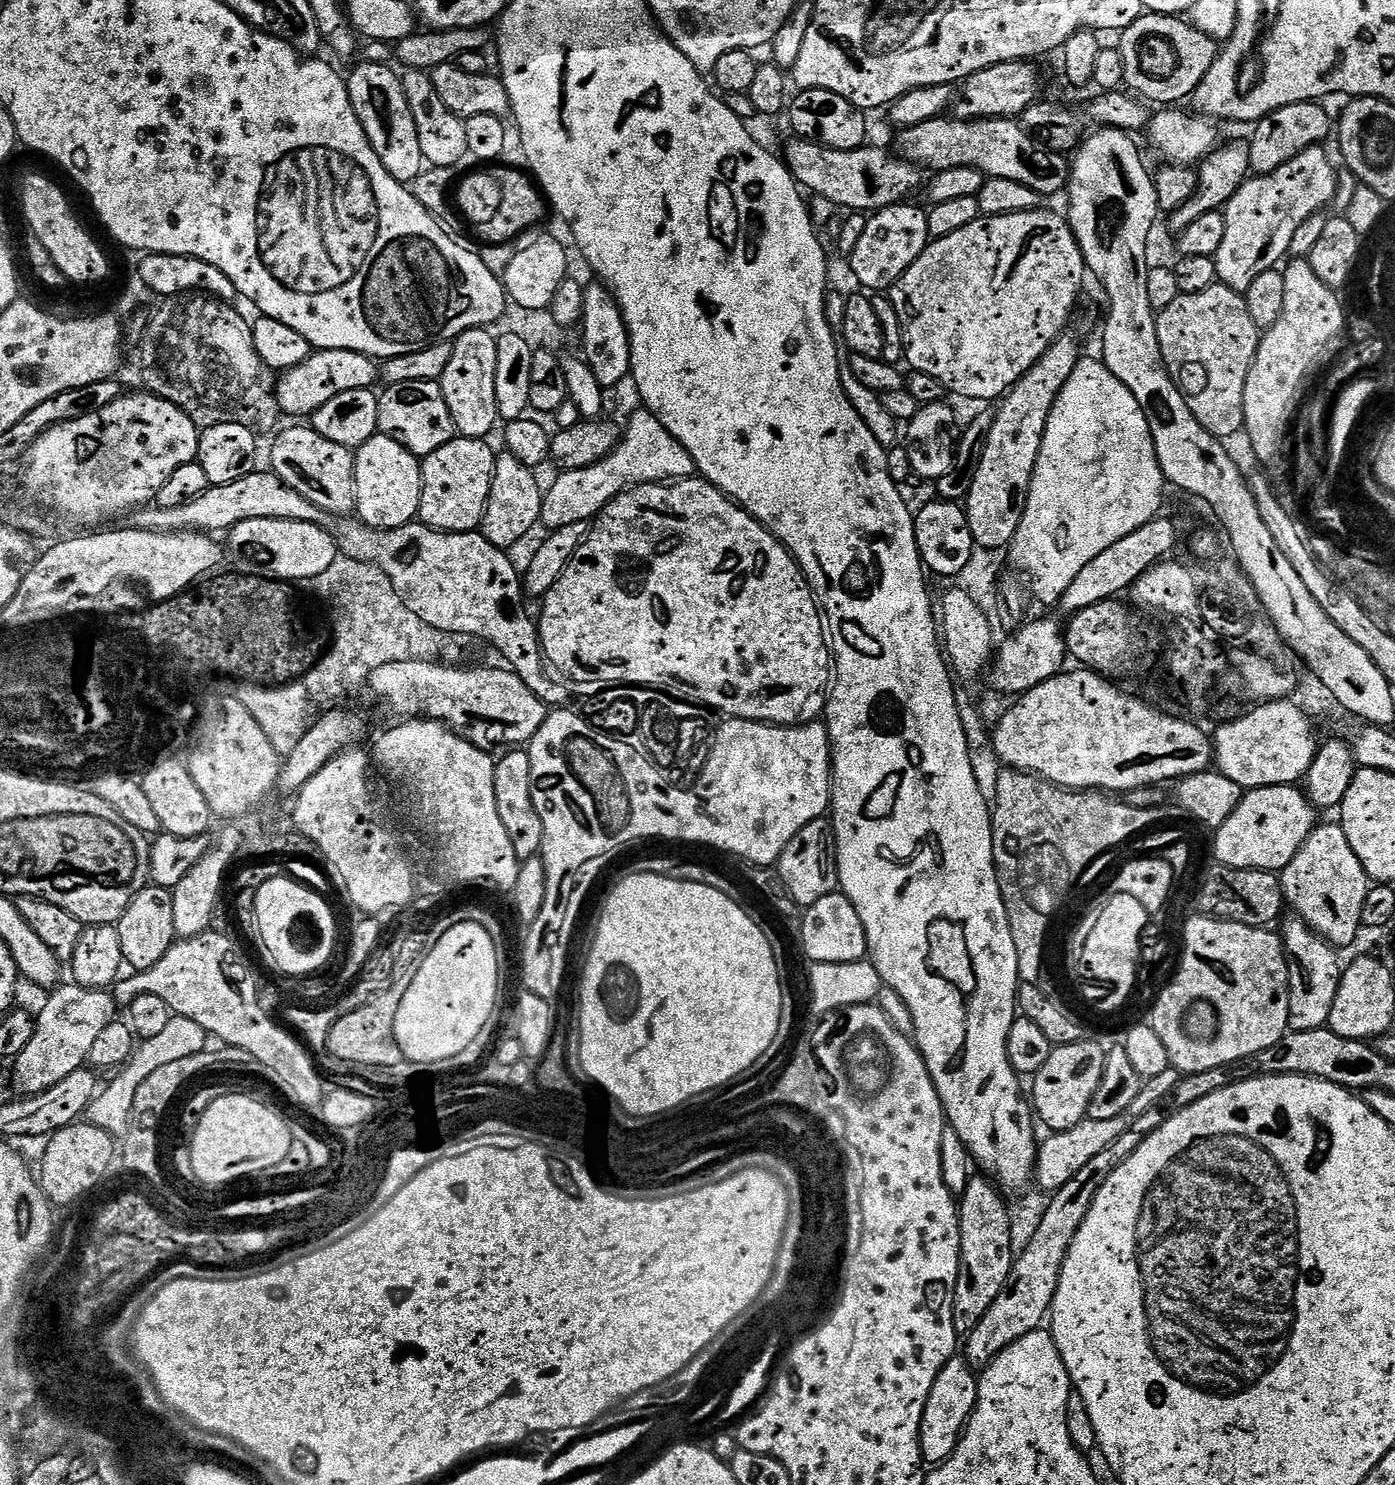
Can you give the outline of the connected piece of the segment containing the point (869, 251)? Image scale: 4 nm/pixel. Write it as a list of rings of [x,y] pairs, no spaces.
[[[892,204],[873,213],[856,248],[848,256],[852,274],[857,282],[865,287],[865,291],[884,292],[891,289],[930,243],[927,211],[923,207],[920,209],[911,204]]]

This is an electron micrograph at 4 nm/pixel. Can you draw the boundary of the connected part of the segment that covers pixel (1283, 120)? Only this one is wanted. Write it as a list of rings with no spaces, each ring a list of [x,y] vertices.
[[[1309,102],[1306,104],[1291,104],[1282,106],[1270,114],[1266,114],[1261,120],[1255,121],[1251,129],[1252,138],[1247,141],[1249,146],[1249,166],[1257,176],[1265,176],[1278,166],[1290,162],[1290,158],[1298,158],[1302,150],[1315,148],[1323,145],[1328,135],[1333,135],[1334,120],[1328,117],[1325,105],[1320,102]]]

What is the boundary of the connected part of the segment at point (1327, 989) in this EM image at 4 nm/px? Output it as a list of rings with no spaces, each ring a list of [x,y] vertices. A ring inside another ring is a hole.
[[[1285,919],[1282,939],[1288,953],[1288,1027],[1291,1031],[1318,1030],[1325,1027],[1338,994],[1342,975],[1341,953],[1313,932],[1305,920]]]

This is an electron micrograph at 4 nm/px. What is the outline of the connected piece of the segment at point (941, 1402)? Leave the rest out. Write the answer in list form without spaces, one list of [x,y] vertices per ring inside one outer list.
[[[957,1354],[942,1366],[938,1378],[934,1378],[934,1386],[930,1390],[930,1398],[926,1398],[926,1410],[922,1414],[920,1427],[920,1449],[924,1455],[925,1465],[939,1466],[945,1464],[960,1444],[972,1411],[976,1409],[980,1381],[977,1369],[968,1363],[963,1355]]]

